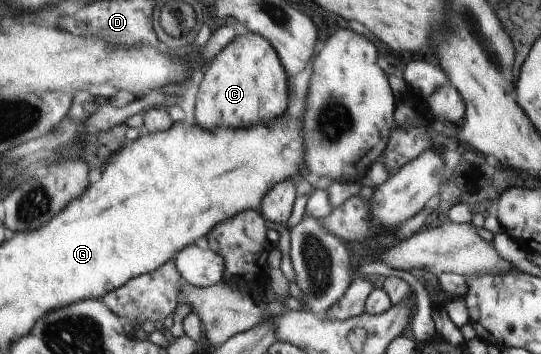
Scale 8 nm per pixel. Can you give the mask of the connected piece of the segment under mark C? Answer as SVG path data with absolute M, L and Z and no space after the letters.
M254 32L235 35L205 66L194 98L195 122L211 130L215 126L241 128L257 124L261 120L271 120L285 110L285 86L285 72L271 48L271 43Z

